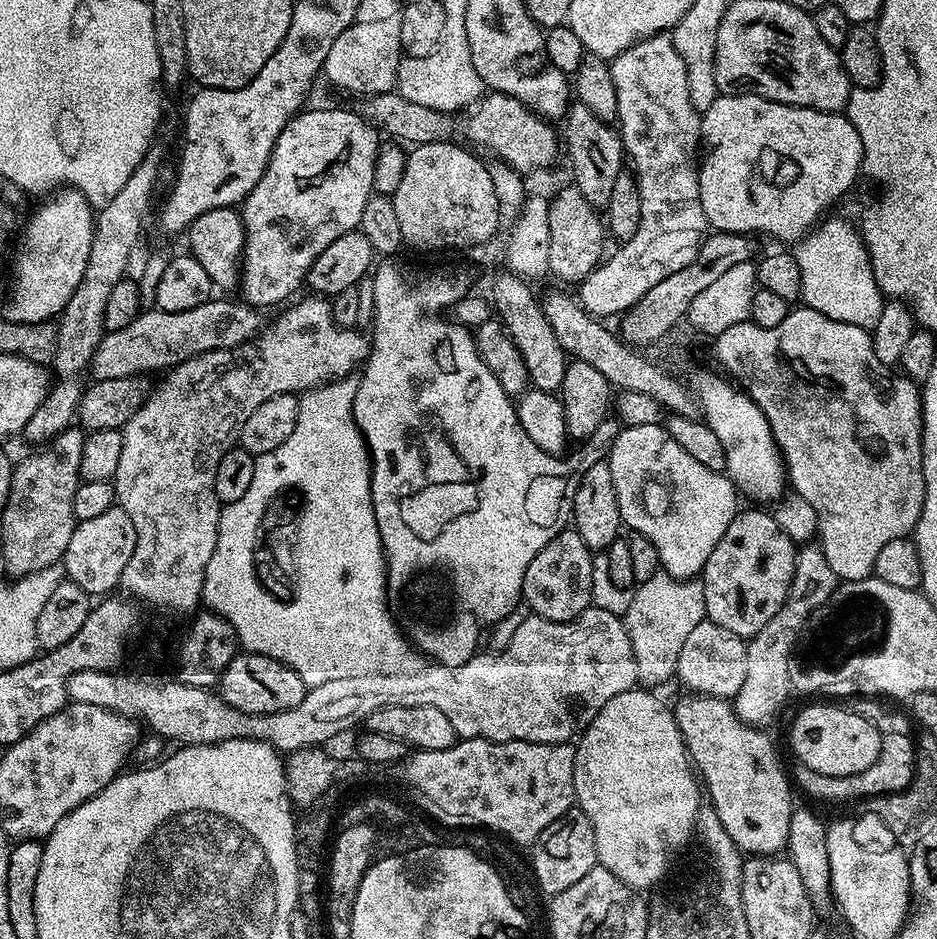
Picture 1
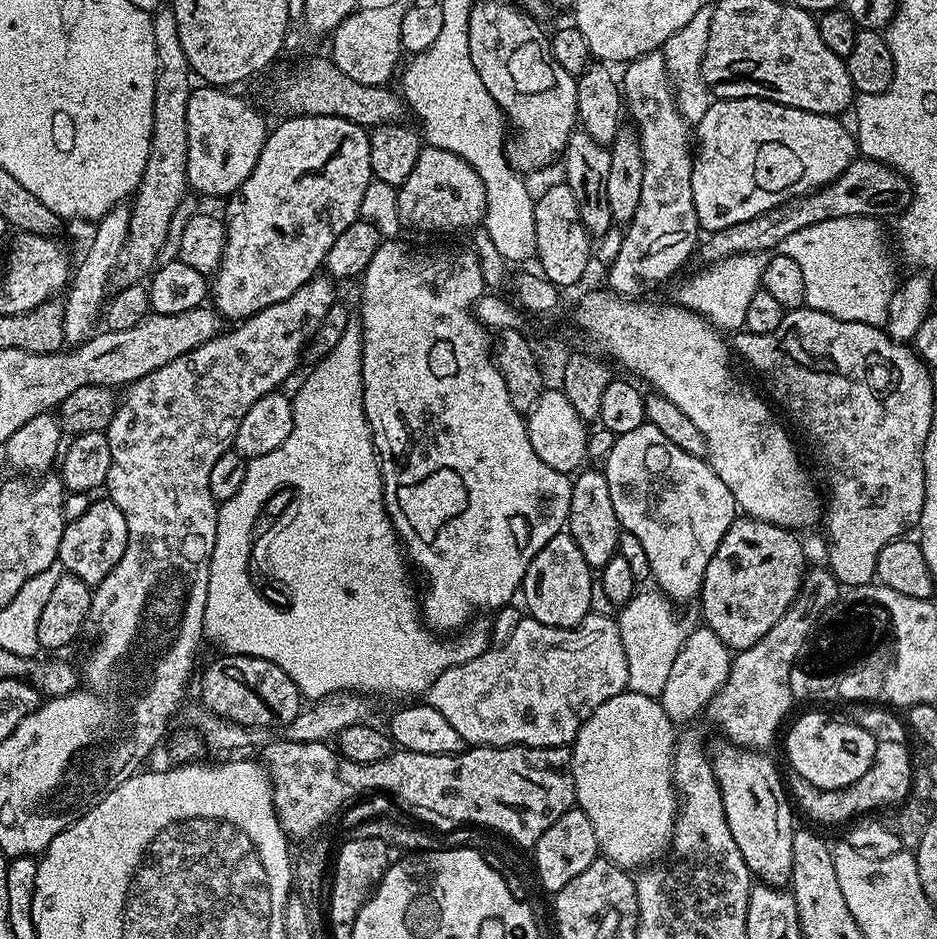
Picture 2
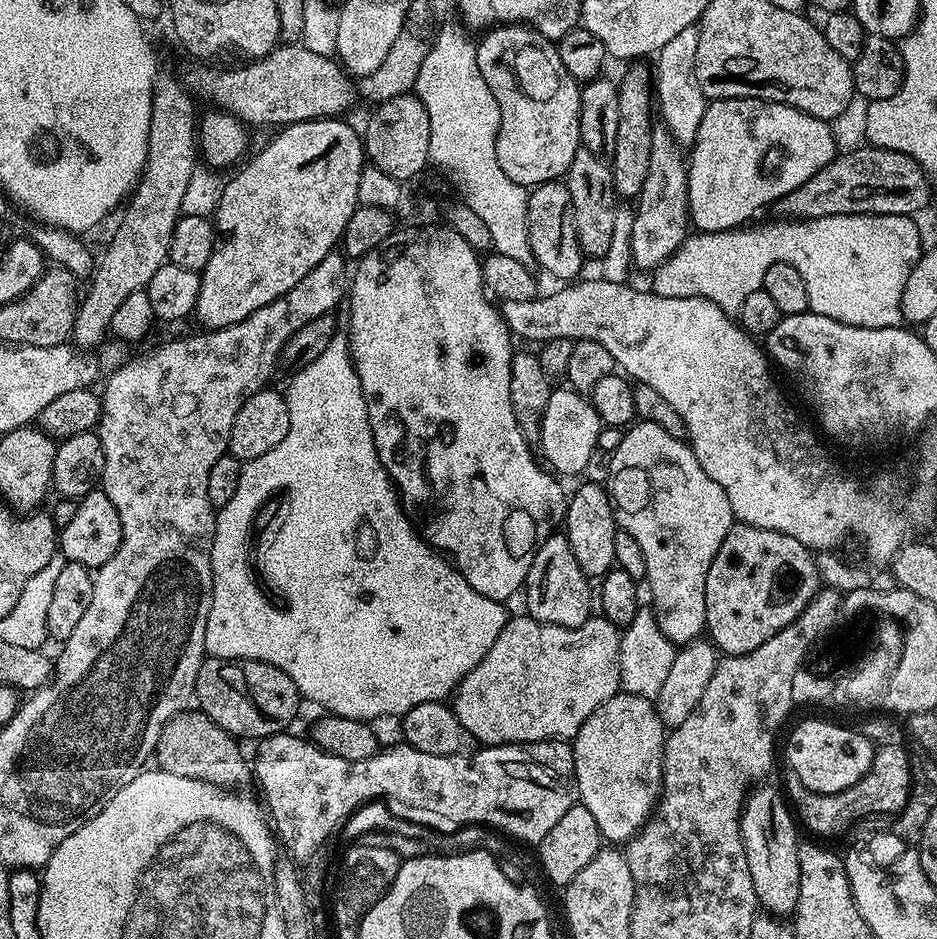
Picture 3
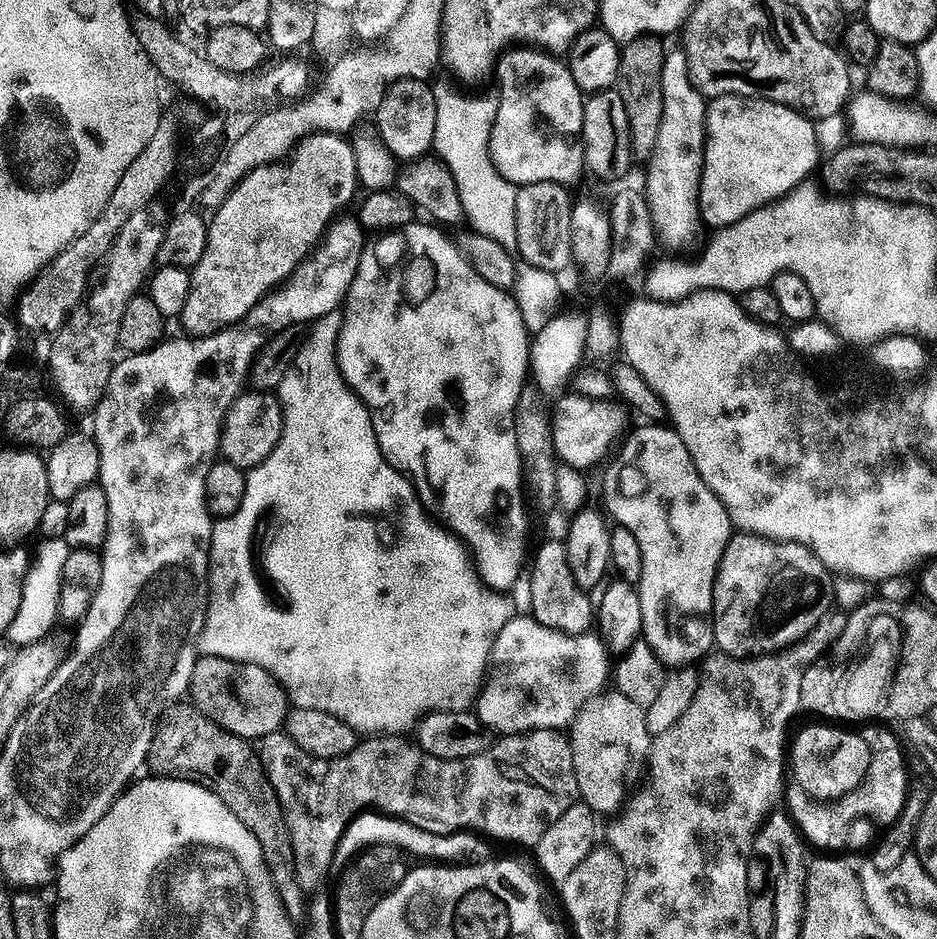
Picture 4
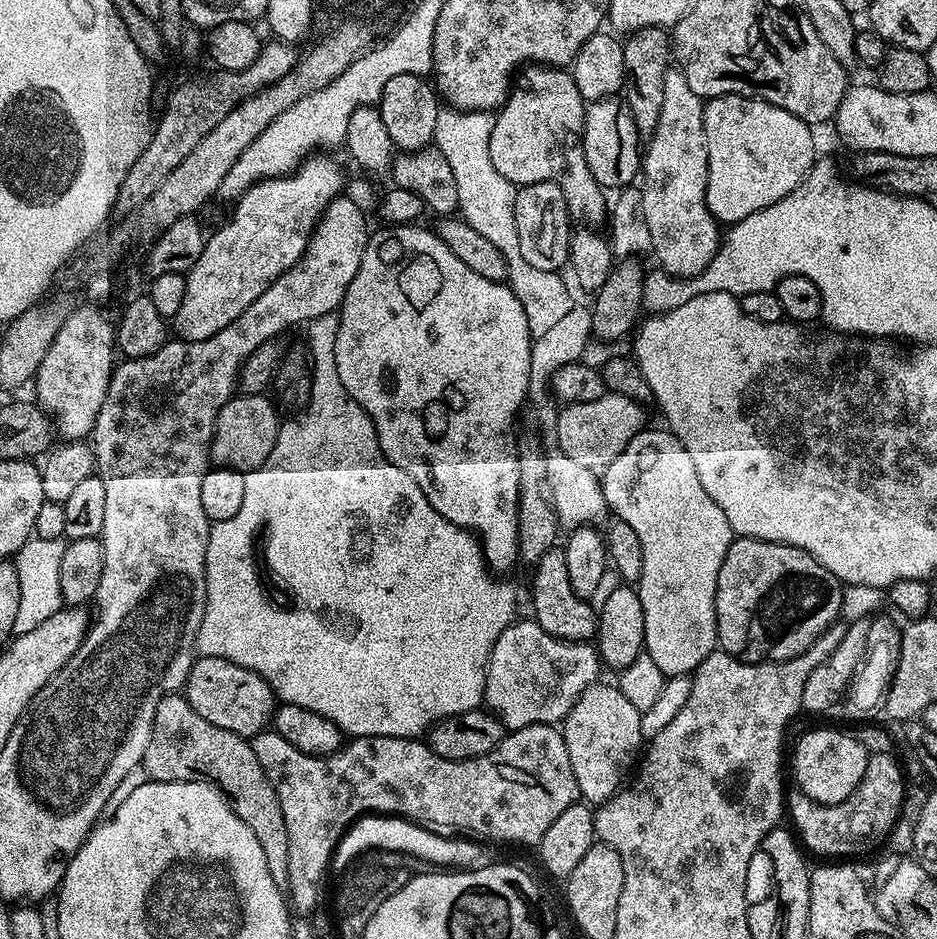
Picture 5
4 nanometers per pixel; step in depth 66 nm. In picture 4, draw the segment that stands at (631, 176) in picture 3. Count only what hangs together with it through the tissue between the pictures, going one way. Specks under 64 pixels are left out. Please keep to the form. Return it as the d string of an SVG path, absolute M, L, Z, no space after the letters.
M640 36L620 50L620 75L618 91L622 106L626 106L630 150L636 162L646 162L652 157L654 142L658 142L658 126L662 126L662 62L666 45L663 39Z

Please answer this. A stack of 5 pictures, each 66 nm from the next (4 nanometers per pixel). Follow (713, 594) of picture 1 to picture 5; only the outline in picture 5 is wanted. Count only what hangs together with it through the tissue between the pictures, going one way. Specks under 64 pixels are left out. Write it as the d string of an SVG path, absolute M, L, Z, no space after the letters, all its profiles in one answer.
M741 536L733 539L730 550L726 550L726 558L722 562L722 570L718 570L718 586L716 587L716 639L719 651L728 652L738 660L743 660L745 664L767 664L769 662L783 662L792 660L795 656L800 656L806 649L822 635L825 630L841 619L842 594L845 585L826 566L819 564L810 554L806 554L802 549L795 548L789 544L775 544L769 540L754 540L751 536Z

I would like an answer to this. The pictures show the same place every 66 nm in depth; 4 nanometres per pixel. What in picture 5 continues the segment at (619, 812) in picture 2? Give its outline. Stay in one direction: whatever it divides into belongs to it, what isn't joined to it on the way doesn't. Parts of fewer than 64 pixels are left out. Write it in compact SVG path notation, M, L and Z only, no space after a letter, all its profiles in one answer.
M597 682L580 693L564 717L562 731L566 754L570 754L570 766L574 766L574 778L578 782L580 796L589 805L599 806L609 800L625 783L630 769L637 763L642 752L640 714L621 694L619 687L612 685L611 688L608 684Z

